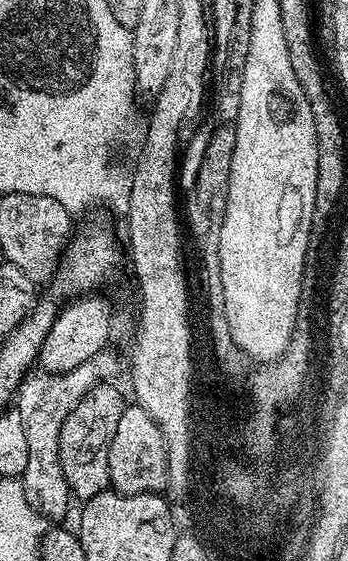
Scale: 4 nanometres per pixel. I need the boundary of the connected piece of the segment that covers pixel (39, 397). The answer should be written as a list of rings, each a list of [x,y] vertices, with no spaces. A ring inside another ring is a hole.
[[[105,350],[92,360],[82,362],[82,366],[74,366],[74,370],[65,372],[36,370],[25,376],[24,381],[20,383],[18,411],[22,414],[22,426],[26,426],[26,442],[30,453],[22,483],[26,490],[26,502],[49,521],[63,521],[60,519],[67,514],[68,500],[70,501],[68,483],[62,474],[60,461],[62,426],[66,418],[70,418],[70,410],[78,406],[82,397],[97,384],[111,381],[112,375],[119,368],[119,358],[112,353],[112,350]]]

